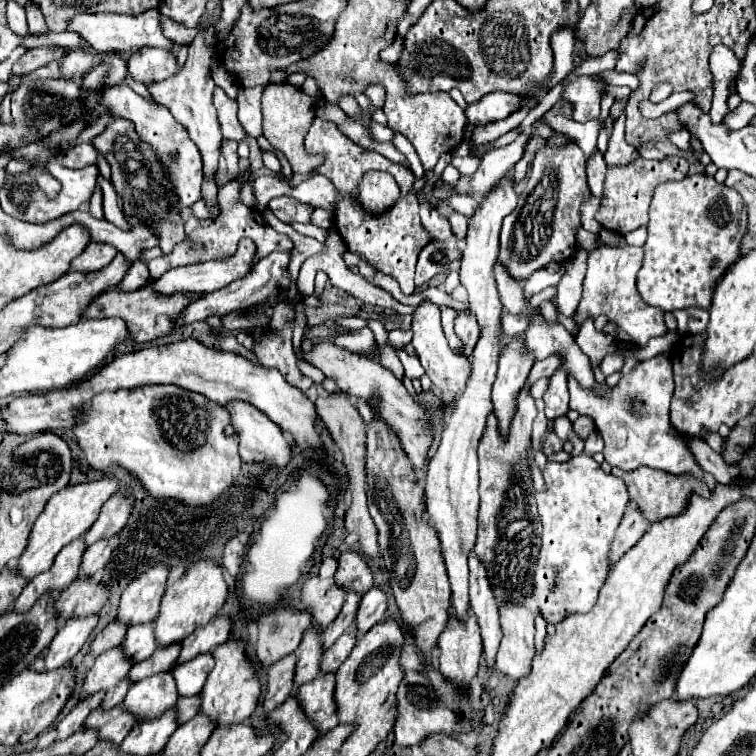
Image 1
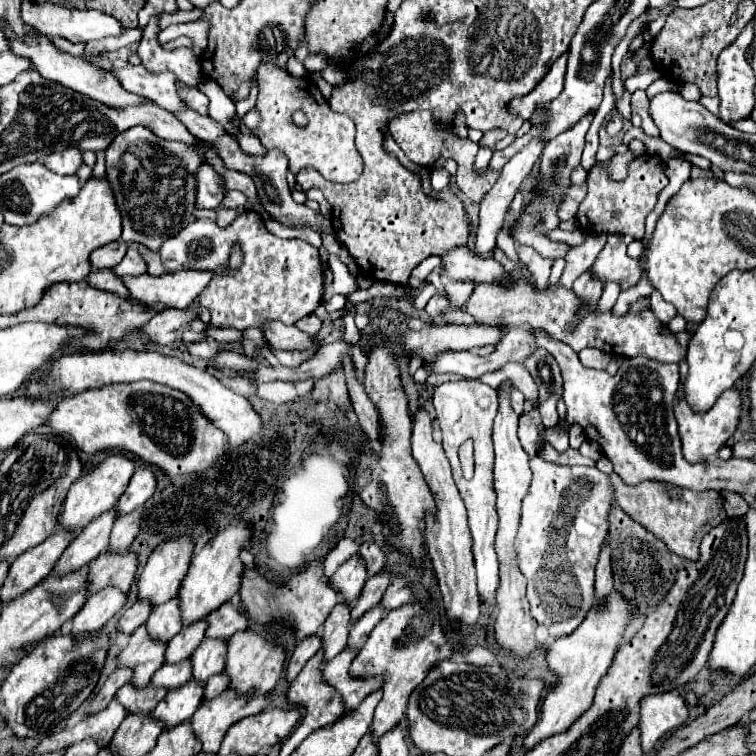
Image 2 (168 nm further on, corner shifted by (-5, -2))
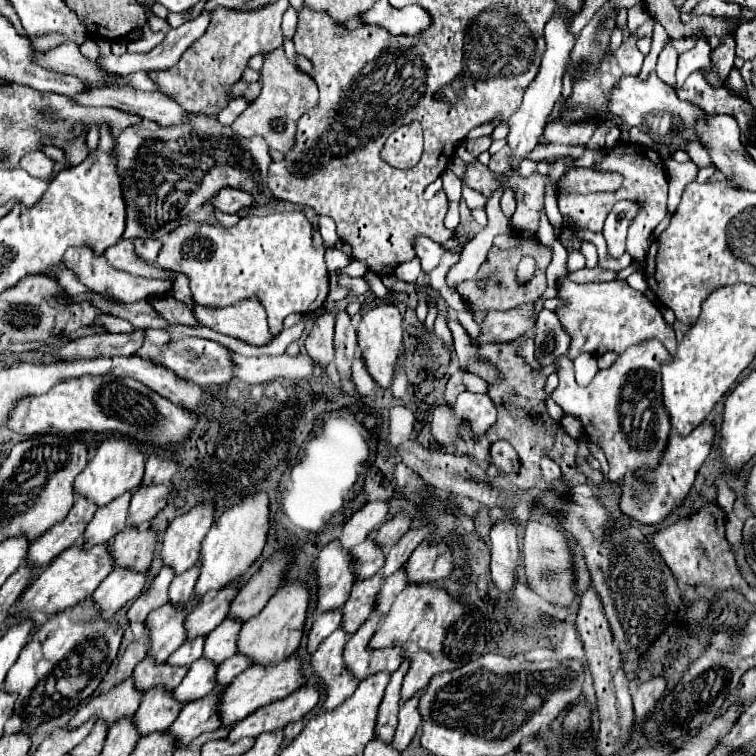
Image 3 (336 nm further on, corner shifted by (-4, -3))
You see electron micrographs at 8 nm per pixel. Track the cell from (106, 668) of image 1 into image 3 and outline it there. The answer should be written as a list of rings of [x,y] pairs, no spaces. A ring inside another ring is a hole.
[[[190,599],[182,611],[166,603],[146,617],[144,625],[148,629],[148,657],[154,657],[156,663],[164,663],[186,641],[184,619],[188,609],[196,603],[198,599]]]

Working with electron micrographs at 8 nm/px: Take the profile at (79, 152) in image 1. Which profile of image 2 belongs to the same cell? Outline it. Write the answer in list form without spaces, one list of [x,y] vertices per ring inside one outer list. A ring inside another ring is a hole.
[[[63,150],[63,152],[55,152],[55,154],[49,154],[43,164],[55,172],[55,174],[61,174],[61,176],[69,176],[69,174],[75,174],[77,168],[83,164],[81,160],[81,150]]]

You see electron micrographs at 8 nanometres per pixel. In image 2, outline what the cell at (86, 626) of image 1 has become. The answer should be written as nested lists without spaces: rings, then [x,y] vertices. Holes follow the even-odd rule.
[[[113,586],[91,594],[85,606],[79,610],[79,614],[75,614],[71,622],[71,636],[77,638],[79,634],[101,630],[109,622],[109,618],[113,618],[123,608],[125,600],[127,594]]]

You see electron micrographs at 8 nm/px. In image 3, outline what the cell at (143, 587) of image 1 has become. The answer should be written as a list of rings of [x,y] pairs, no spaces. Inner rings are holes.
[[[204,503],[176,517],[168,525],[160,557],[162,563],[174,571],[174,575],[182,575],[198,563],[200,543],[206,537],[206,531],[210,531],[212,527],[212,515],[214,509],[210,507],[210,503]]]

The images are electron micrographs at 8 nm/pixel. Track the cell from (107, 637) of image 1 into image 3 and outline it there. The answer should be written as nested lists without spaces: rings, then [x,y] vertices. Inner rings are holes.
[[[170,567],[160,569],[160,573],[154,577],[154,581],[150,583],[148,589],[144,589],[140,593],[138,599],[134,599],[134,603],[128,609],[128,621],[138,621],[144,623],[146,615],[162,605],[168,603],[168,587],[174,579],[174,573],[170,571]]]

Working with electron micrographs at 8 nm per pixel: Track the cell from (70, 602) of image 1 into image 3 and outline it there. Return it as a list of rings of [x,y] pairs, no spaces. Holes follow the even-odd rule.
[[[126,529],[120,531],[108,545],[114,567],[126,567],[130,571],[148,571],[154,555],[156,533],[152,529]]]

